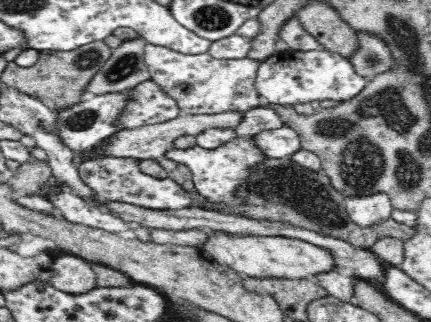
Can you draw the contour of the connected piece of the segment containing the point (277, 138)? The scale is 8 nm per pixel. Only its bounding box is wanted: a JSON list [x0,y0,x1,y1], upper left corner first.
[254,125,301,159]

